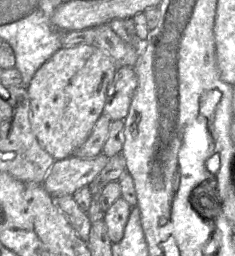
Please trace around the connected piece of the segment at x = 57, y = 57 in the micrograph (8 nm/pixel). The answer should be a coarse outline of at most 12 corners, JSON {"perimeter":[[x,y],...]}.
{"perimeter":[[96,45],[56,51],[27,87],[55,160],[103,113],[116,63]]}

